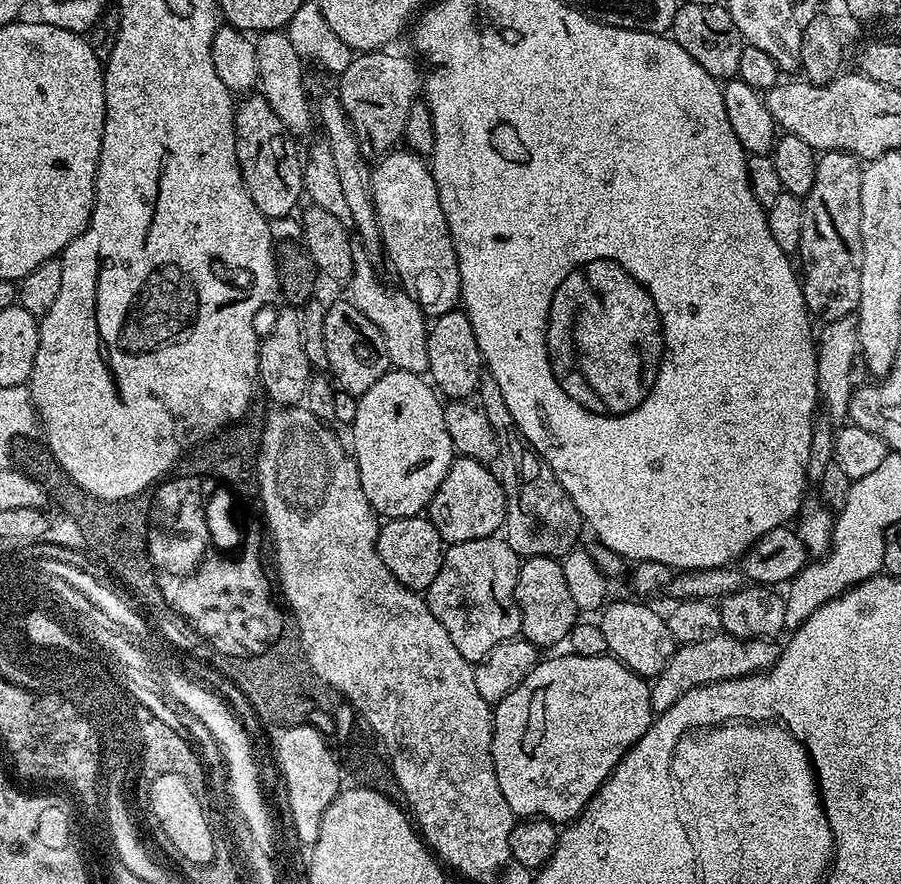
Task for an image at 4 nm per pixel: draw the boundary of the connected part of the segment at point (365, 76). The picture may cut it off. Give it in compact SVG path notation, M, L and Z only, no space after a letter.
M392 50L353 55L348 69L338 76L338 99L365 154L387 153L403 141L406 118L410 118L410 110L422 92L421 73L416 73L415 66L406 57L388 51Z

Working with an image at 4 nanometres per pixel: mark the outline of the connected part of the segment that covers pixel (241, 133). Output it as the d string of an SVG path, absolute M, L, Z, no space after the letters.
M248 94L236 104L236 153L238 166L246 190L267 216L269 221L291 216L296 212L296 203L304 196L304 165L302 152L296 149L297 141L291 132L282 126L282 118L270 110L270 102L259 94Z

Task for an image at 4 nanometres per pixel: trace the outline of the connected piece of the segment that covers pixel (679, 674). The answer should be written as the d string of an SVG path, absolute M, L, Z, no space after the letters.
M721 634L714 638L706 638L706 642L694 642L682 644L676 649L676 653L666 662L666 670L658 674L651 681L650 702L653 713L659 714L670 710L682 694L694 690L698 686L706 686L710 682L722 682L730 678L742 678L752 676L755 672L767 672L776 665L782 648L781 645L766 640L739 640L727 634Z

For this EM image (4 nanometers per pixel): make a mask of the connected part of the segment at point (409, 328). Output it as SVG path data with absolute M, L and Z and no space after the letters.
M353 247L352 257L354 258L354 270L352 277L346 282L349 300L378 326L387 343L389 363L395 369L425 373L428 368L428 324L423 312L409 298L405 290L394 286L390 288L376 277L376 268L372 265L373 257L363 247Z

